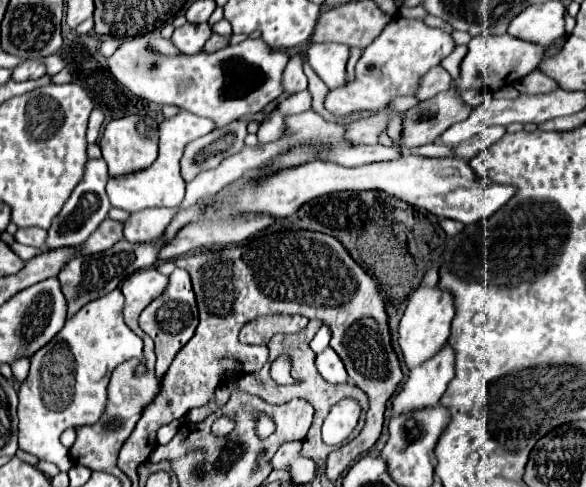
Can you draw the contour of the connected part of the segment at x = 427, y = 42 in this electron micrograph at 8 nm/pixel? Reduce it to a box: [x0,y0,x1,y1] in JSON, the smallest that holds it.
[324,17,454,117]

